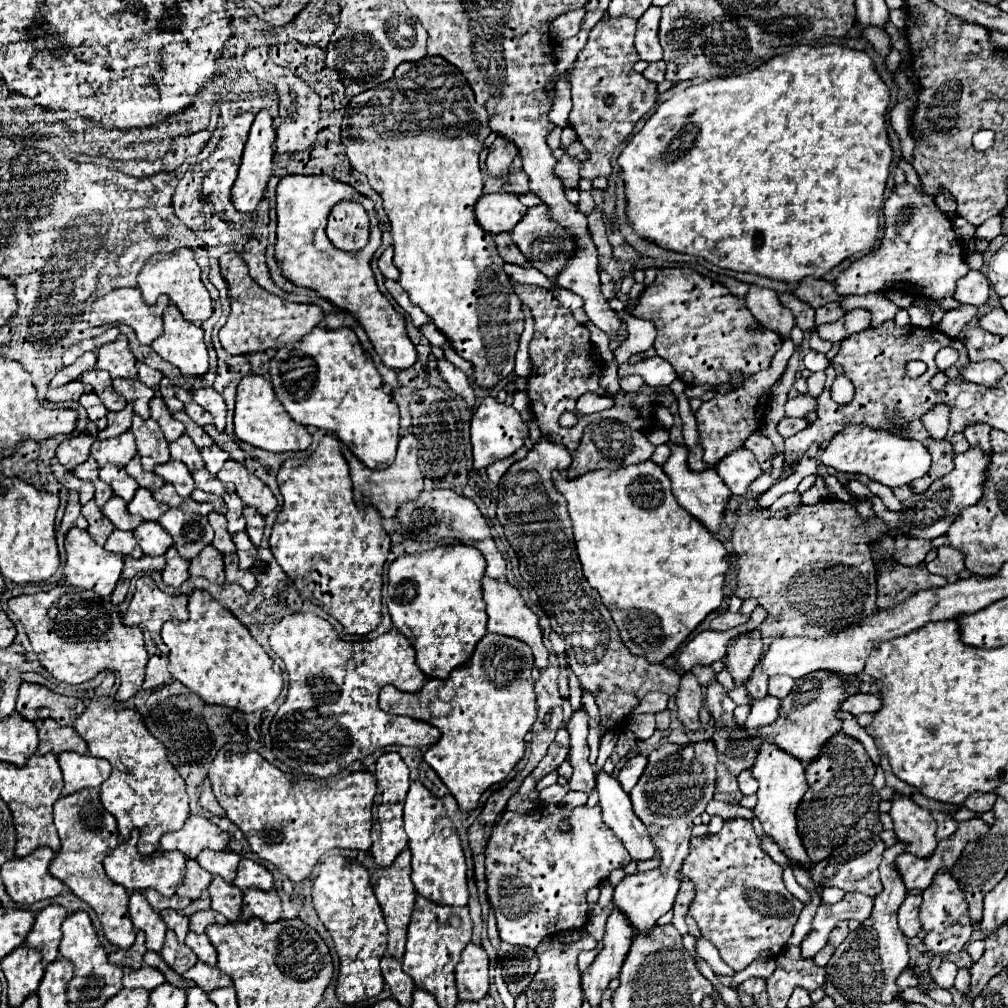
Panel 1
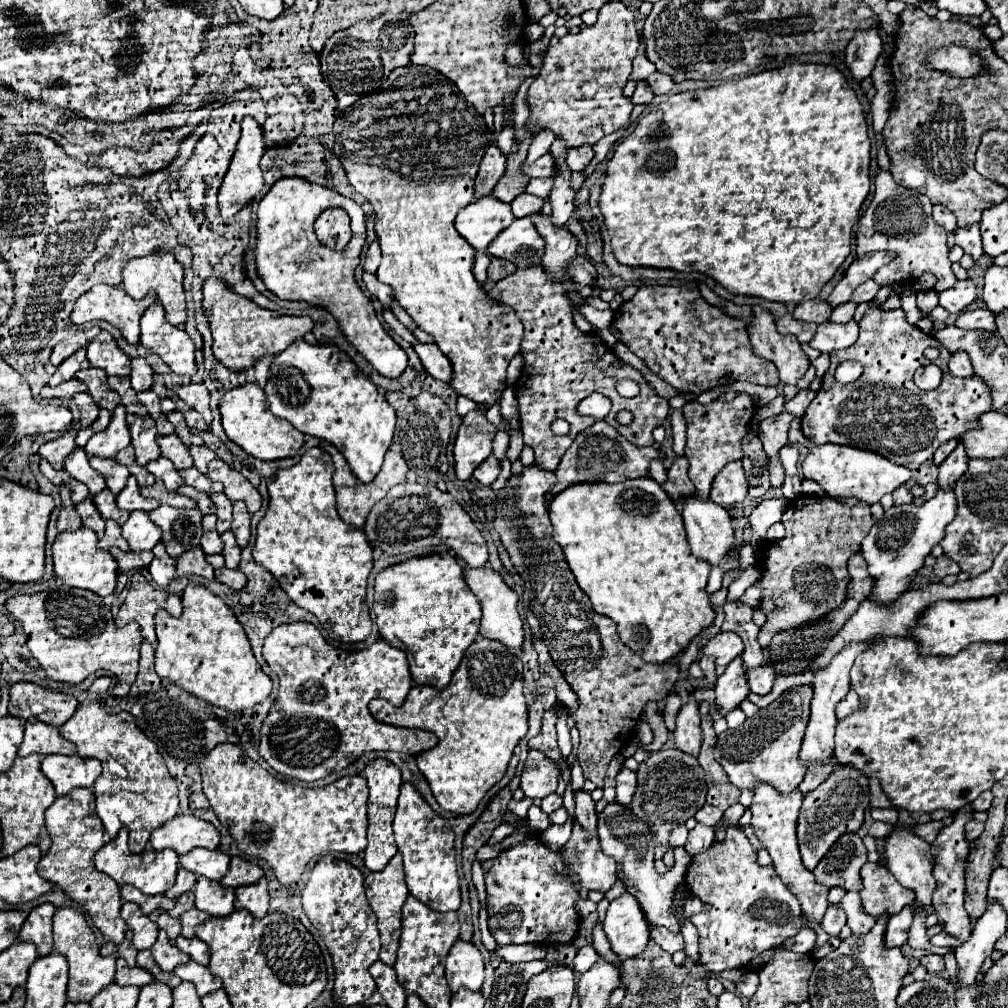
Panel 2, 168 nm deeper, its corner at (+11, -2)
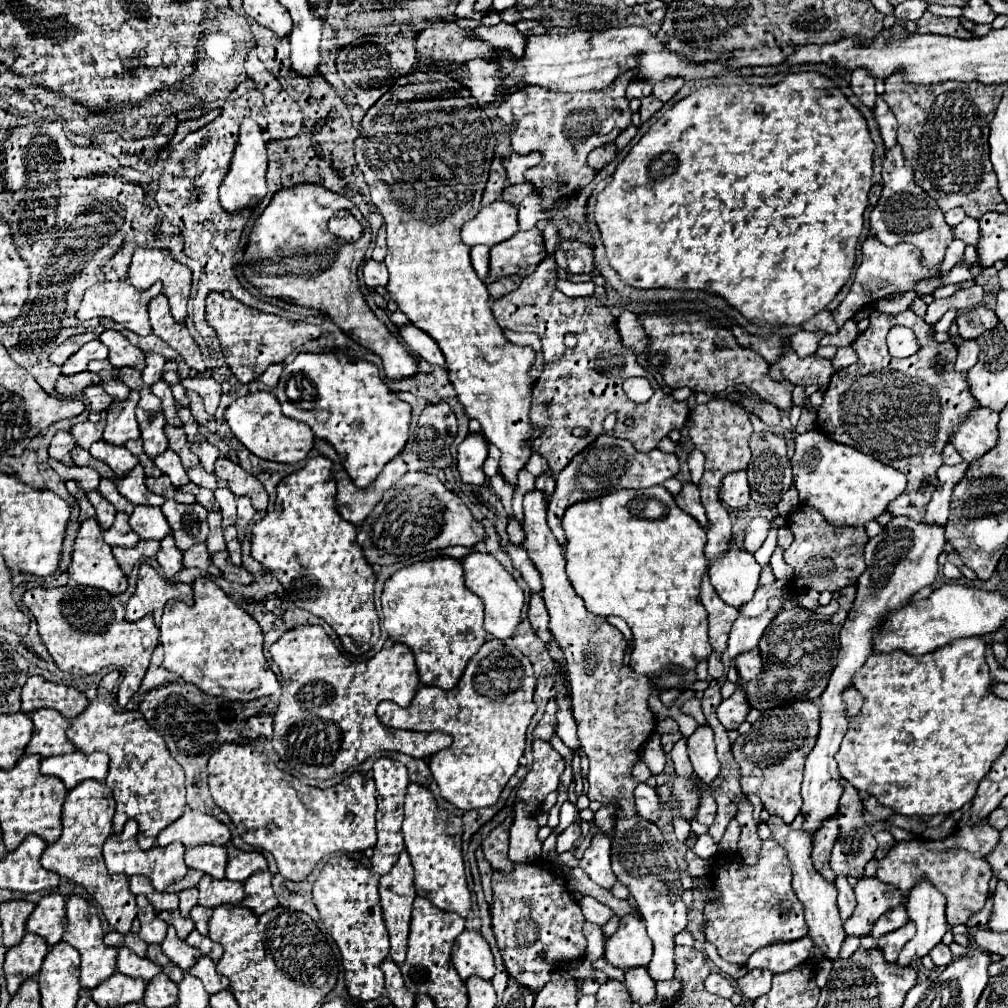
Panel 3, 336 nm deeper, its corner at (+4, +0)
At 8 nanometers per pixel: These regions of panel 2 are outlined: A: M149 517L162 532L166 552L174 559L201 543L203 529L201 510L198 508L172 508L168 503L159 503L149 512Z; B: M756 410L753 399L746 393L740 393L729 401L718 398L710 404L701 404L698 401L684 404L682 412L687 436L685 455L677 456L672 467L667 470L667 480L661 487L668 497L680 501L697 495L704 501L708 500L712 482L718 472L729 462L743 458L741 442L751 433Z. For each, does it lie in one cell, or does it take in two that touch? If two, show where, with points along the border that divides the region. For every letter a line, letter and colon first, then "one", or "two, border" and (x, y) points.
A: one
B: two, border (685, 454), (688, 465), (687, 476), (694, 486), (696, 494)

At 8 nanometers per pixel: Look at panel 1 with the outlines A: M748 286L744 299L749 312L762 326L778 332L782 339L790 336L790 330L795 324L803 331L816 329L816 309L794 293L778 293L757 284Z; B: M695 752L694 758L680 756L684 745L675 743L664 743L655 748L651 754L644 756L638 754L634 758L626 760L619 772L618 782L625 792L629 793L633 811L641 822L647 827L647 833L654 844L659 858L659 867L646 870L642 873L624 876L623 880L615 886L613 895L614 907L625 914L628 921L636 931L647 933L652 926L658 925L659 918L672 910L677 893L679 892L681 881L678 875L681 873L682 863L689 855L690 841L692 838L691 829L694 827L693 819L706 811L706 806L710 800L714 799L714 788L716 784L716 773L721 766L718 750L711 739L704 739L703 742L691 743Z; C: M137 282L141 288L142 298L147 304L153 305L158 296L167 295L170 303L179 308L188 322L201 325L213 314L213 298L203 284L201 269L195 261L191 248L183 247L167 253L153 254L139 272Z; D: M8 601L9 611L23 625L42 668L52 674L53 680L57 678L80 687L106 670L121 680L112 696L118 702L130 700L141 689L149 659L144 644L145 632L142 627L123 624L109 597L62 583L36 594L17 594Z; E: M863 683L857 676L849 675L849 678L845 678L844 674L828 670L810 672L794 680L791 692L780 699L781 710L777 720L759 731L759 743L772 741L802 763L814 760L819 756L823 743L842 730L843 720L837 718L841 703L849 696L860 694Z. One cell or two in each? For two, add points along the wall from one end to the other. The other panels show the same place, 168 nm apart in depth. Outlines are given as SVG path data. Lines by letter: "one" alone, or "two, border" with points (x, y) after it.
A: two, border (778, 293), (778, 299), (790, 311), (796, 323)
B: two, border (648, 758), (642, 773), (629, 793)
C: one
D: one
E: one

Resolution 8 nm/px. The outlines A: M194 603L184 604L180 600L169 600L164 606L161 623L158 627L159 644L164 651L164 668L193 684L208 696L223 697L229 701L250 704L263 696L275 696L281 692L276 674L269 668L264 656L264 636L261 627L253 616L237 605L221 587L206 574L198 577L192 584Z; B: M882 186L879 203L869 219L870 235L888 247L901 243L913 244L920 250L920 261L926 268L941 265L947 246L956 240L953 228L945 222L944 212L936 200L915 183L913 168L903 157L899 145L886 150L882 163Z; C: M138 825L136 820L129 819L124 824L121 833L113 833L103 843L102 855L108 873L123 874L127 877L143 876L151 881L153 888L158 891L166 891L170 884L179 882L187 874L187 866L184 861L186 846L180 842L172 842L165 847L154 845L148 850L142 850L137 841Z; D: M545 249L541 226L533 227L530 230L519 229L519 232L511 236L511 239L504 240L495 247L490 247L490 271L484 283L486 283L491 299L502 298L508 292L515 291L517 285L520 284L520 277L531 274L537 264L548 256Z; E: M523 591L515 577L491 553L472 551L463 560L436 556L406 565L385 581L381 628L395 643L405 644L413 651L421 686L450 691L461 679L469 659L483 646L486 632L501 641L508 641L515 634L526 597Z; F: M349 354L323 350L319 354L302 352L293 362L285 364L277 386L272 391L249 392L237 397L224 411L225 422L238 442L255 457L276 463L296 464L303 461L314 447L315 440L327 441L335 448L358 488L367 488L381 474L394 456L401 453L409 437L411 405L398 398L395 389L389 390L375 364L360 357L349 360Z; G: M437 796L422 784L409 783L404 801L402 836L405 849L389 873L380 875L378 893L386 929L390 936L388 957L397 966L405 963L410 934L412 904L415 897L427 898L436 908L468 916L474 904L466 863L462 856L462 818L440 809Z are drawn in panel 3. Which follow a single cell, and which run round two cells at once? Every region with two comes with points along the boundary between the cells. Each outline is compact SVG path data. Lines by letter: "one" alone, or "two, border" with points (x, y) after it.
A: one
B: one
C: one
D: two, border (519, 277), (516, 274), (505, 274), (486, 283)
E: two, border (460, 560), (464, 584), (482, 601), (482, 627), (486, 631)
F: two, border (273, 390), (272, 392), (280, 410), (292, 419), (303, 421), (317, 438)
G: two, border (405, 848), (413, 868), (413, 886), (416, 896)

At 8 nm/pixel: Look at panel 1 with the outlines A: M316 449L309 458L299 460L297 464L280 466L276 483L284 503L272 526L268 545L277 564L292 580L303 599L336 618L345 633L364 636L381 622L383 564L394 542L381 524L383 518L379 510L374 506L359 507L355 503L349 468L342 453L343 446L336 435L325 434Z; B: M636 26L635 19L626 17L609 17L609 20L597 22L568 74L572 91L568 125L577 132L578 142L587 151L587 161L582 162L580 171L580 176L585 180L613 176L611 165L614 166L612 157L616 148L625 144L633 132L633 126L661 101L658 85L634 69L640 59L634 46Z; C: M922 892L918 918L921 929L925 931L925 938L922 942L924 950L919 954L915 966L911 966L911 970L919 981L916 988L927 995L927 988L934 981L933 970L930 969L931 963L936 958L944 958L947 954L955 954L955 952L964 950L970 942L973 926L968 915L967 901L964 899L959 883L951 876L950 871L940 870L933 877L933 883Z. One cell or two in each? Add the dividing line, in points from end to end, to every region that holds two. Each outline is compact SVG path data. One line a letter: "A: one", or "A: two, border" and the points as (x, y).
A: one
B: one
C: one

